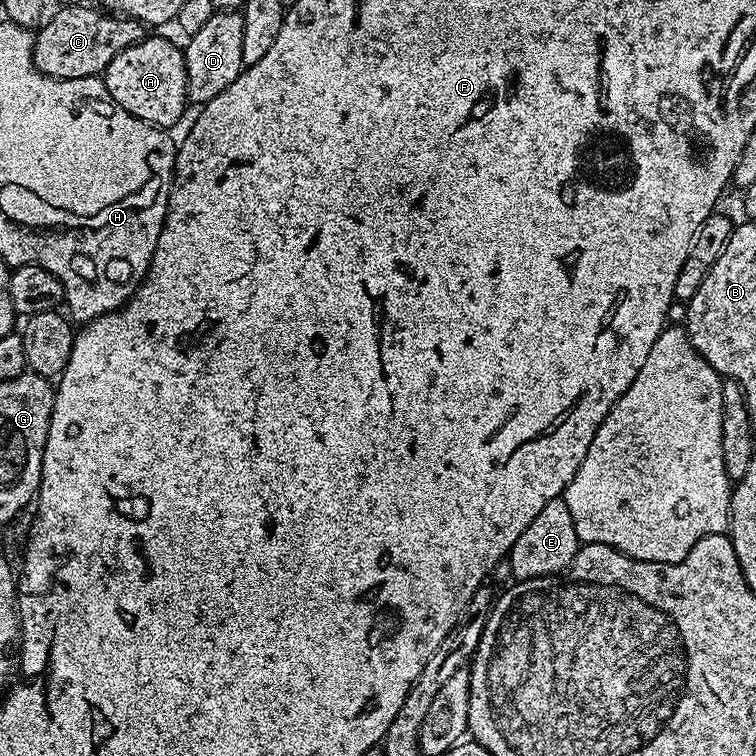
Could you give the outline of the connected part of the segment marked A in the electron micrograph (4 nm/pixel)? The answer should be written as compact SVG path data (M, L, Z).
M145 35L144 39L134 46L119 52L104 69L102 79L113 104L134 114L138 119L146 121L147 124L156 125L157 128L171 129L171 124L176 124L183 118L184 108L189 107L183 47L179 43L171 44L164 36Z

